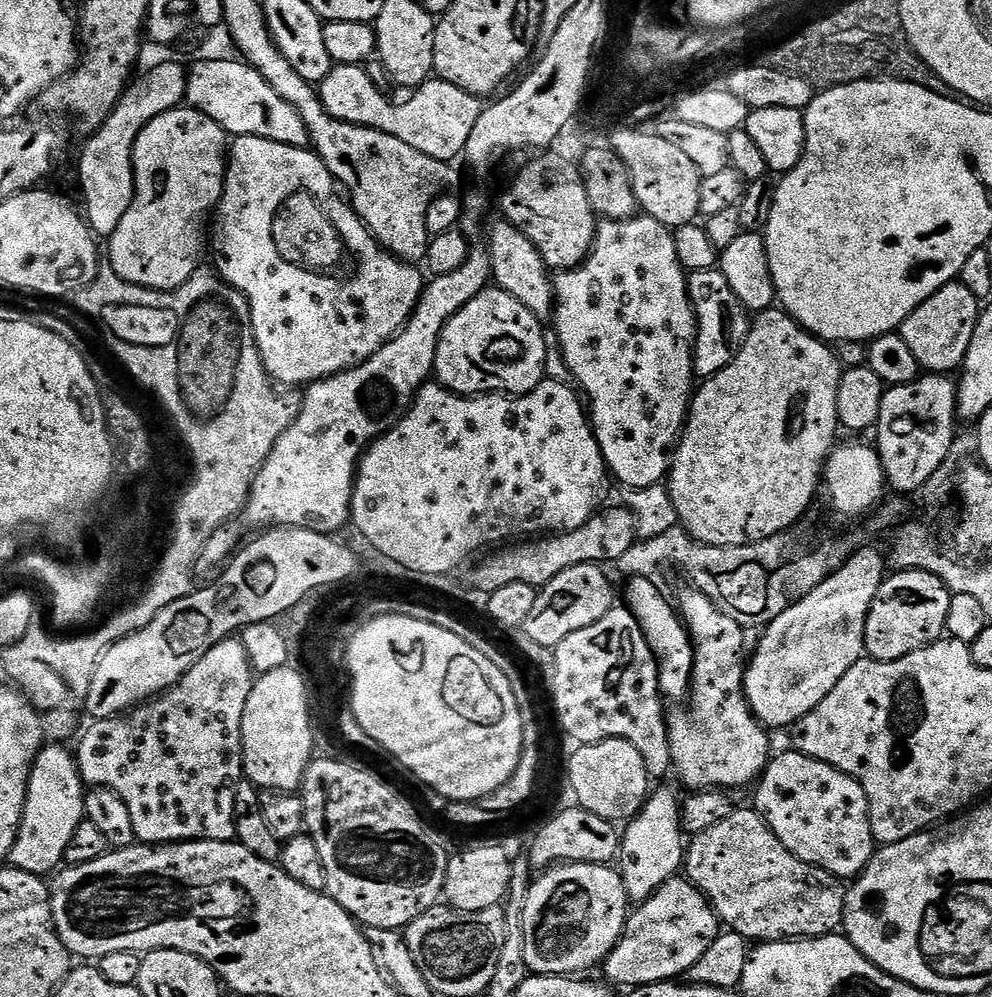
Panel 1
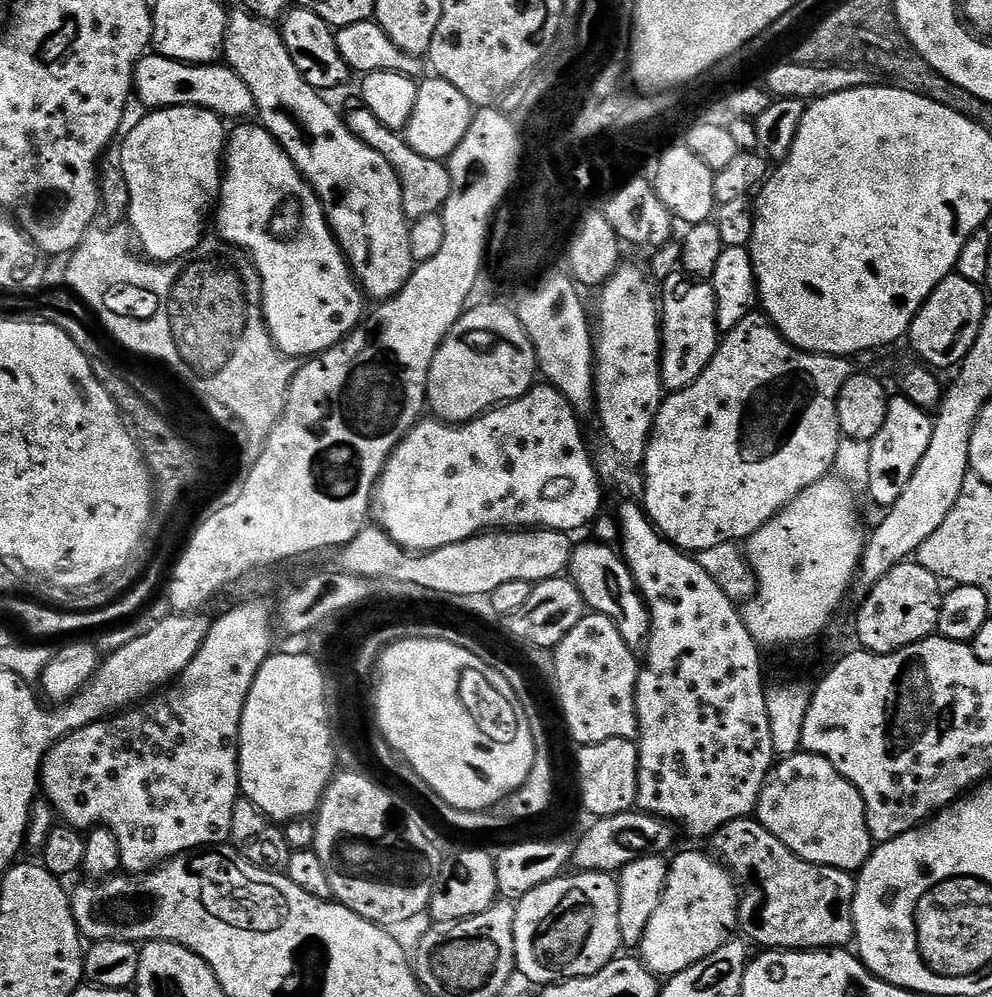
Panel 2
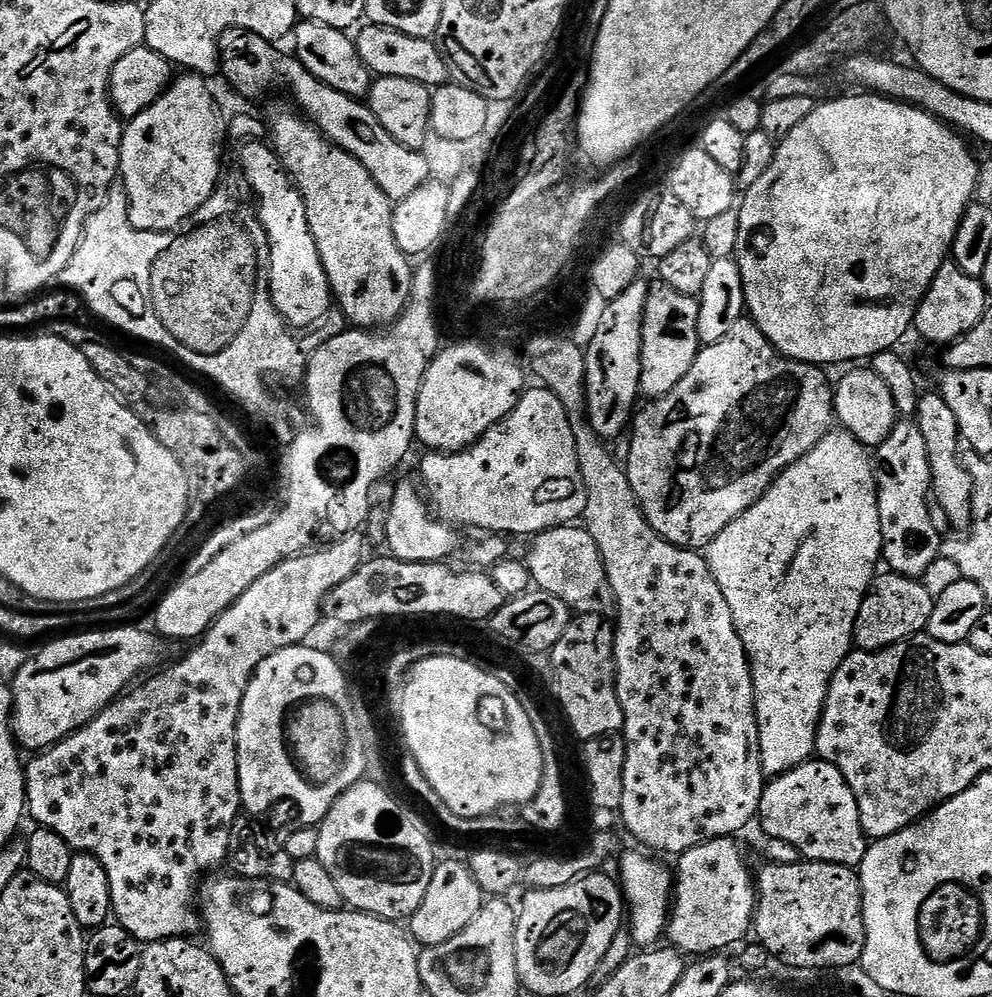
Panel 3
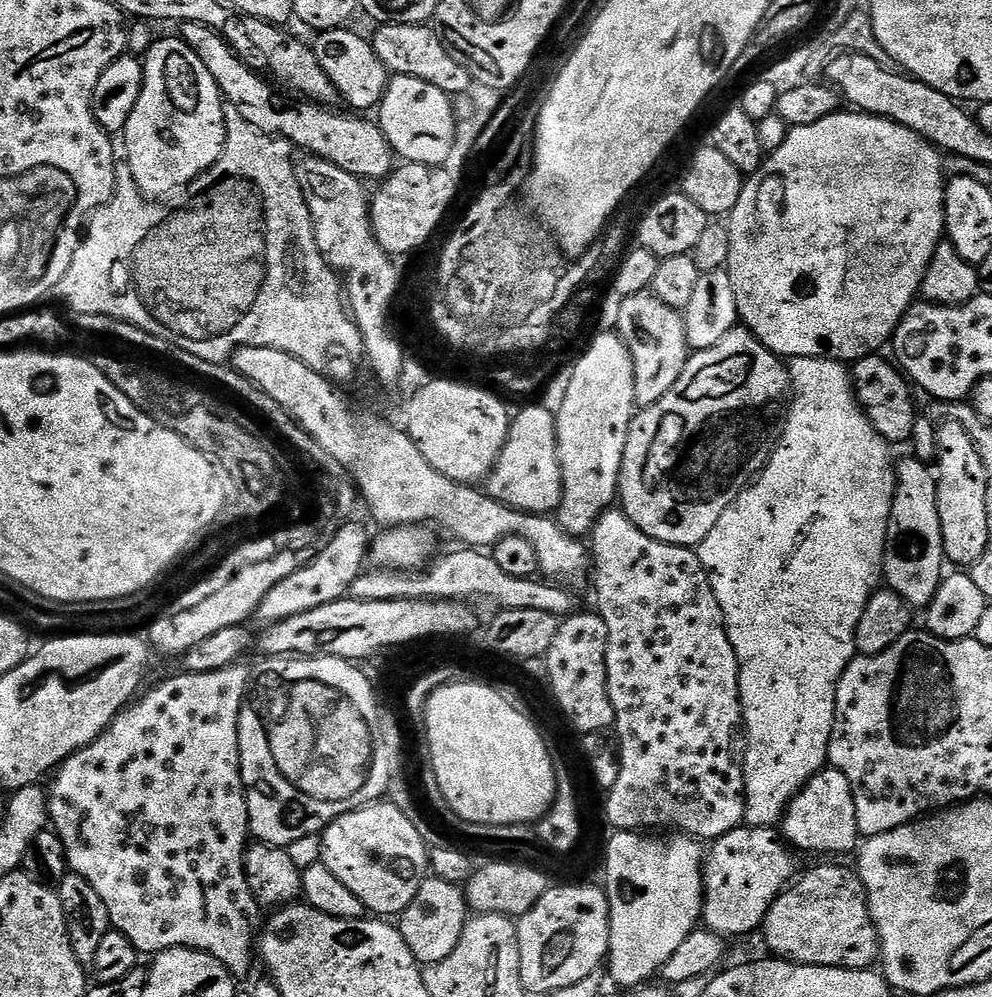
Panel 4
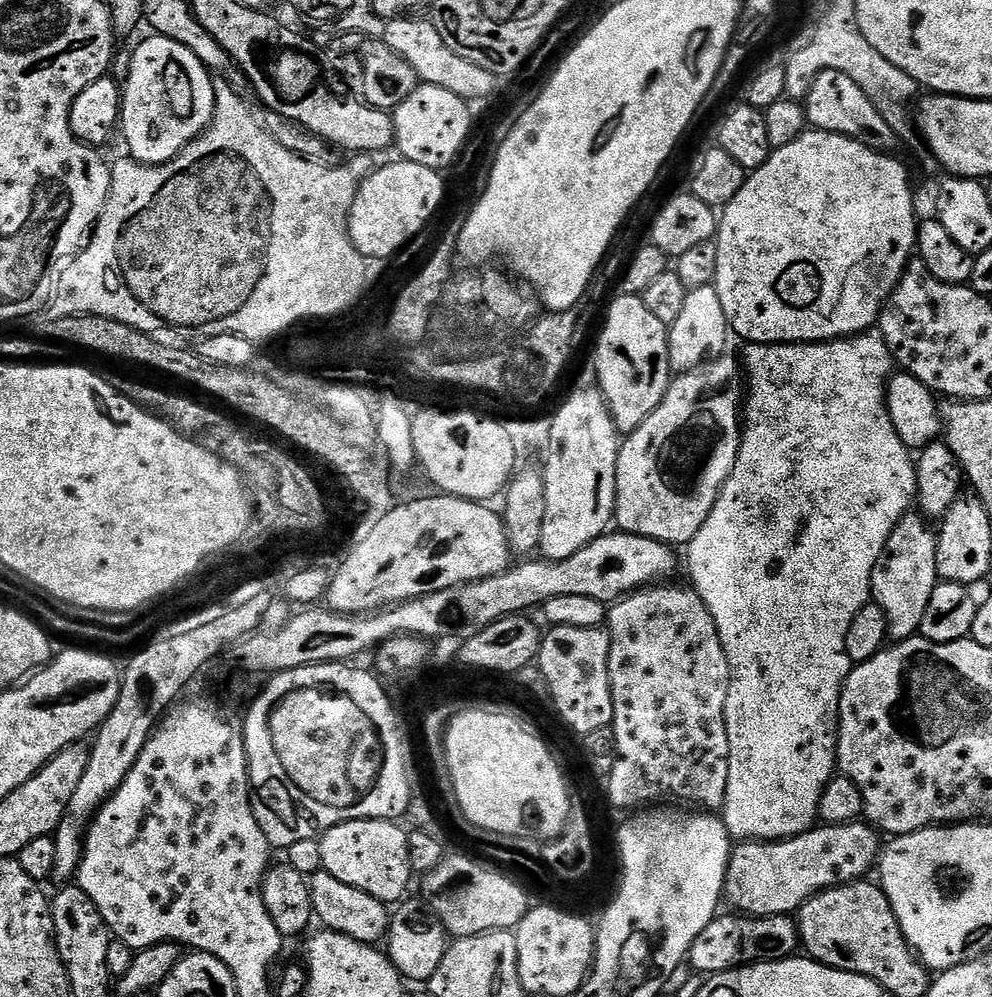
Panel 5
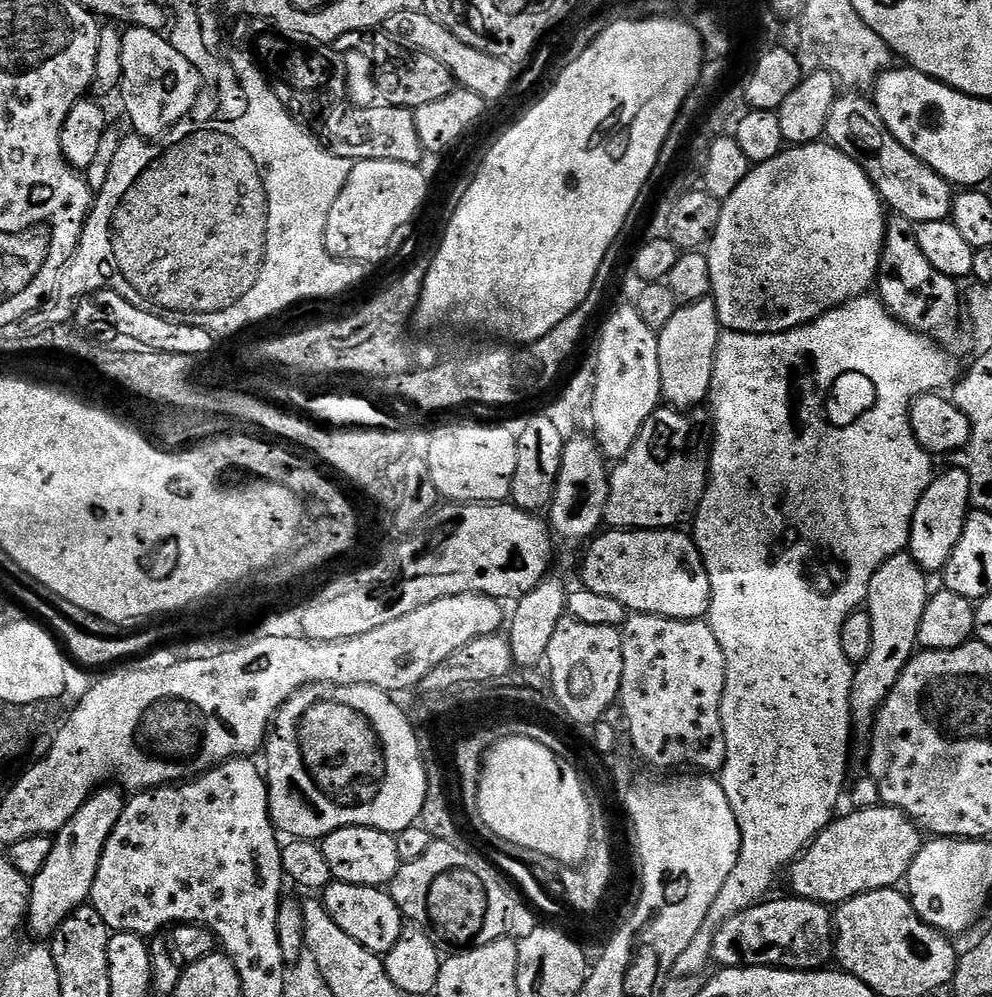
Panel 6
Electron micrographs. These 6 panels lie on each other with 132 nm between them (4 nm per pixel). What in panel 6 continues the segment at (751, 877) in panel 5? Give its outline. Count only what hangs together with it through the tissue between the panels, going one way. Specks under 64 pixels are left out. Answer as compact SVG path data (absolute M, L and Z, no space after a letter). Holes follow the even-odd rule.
M887 806L857 808L849 813L849 816L842 817L841 815L833 819L832 823L823 828L812 839L811 844L792 861L787 876L789 875L788 880L792 883L791 895L793 897L813 900L829 906L839 906L850 898L867 892L895 888L907 877L910 866L922 847L922 839L920 840L922 832L917 824L902 810Z

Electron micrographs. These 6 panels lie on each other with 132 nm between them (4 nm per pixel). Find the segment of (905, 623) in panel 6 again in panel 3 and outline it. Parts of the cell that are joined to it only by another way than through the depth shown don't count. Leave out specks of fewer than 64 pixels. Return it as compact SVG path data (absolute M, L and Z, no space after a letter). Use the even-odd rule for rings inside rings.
M904 418L897 423L897 426L895 430L892 431L890 434L890 438L886 438L886 442L884 444L881 444L879 448L875 449L874 452L874 467L876 470L876 493L878 494L878 510L880 511L880 533L882 534L882 538L884 539L884 551L882 553L882 560L885 565L889 564L891 571L895 573L897 576L911 576L913 578L924 578L924 575L927 574L928 571L932 568L932 563L935 562L937 559L938 561L941 559L942 556L942 535L940 536L940 532L938 529L936 529L936 524L934 521L932 521L932 512L930 509L928 509L928 500L930 504L930 497L932 496L932 471L930 470L930 458L926 454L926 442L922 438L922 430L918 430L918 426L913 422L911 419Z

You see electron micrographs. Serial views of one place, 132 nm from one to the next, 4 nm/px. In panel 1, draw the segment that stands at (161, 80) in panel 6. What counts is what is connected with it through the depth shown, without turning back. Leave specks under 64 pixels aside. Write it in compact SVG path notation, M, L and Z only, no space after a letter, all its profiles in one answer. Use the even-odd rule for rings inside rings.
M181 106L154 118L141 130L132 148L132 164L136 179L133 204L107 241L108 256L112 259L110 268L118 278L134 286L172 292L182 287L201 263L200 251L206 248L206 225L224 189L226 134L218 122L206 118L206 114L196 108Z

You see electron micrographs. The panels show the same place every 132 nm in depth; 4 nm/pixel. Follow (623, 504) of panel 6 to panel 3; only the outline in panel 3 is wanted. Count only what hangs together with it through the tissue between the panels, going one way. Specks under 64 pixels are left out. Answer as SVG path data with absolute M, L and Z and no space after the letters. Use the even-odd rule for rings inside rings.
M741 318L734 322L734 330L730 330L730 334L722 338L722 342L703 345L694 358L694 366L690 366L686 378L682 378L682 382L678 382L678 386L674 386L674 390L670 390L668 396L653 399L645 408L643 405L635 413L634 423L630 428L632 441L628 444L628 460L626 459L628 481L638 498L644 517L648 519L655 532L663 540L669 540L680 548L703 549L714 537L722 534L722 530L726 530L726 526L730 526L734 518L738 518L746 509L754 506L758 498L762 498L762 494L768 492L768 487L776 481L776 477L781 476L792 464L799 462L810 450L814 450L820 439L834 428L834 384L831 379L828 381L828 376L824 372L827 371L823 367L803 364L781 354L768 341L766 334L758 330L758 326L751 318Z

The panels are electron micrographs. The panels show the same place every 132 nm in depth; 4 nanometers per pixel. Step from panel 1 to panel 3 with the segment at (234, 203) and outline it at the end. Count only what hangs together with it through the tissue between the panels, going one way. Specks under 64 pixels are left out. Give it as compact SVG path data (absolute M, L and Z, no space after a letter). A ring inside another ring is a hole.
M248 142L244 149L240 152L240 164L244 167L244 176L248 179L248 184L252 187L252 192L256 195L255 207L258 209L258 215L262 226L266 230L268 235L268 245L270 246L270 266L271 270L268 271L268 281L272 287L272 305L279 310L280 316L284 319L285 324L291 326L293 329L296 328L308 328L311 324L316 324L324 315L328 312L328 307L333 307L334 297L332 295L332 288L328 284L328 275L326 270L322 266L322 258L318 254L318 246L314 242L314 234L310 234L310 222L306 218L306 206L304 205L304 200L300 196L300 192L296 189L296 185L292 183L292 177L288 175L288 171L283 168L280 164L279 158L276 157L276 153L272 151L271 147L267 143L260 144L264 142Z

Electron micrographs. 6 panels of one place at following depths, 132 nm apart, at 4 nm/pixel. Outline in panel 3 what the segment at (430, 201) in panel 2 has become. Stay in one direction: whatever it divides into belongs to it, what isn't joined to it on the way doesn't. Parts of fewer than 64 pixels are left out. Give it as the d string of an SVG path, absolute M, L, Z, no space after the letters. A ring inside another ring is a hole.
M238 28L226 30L216 46L221 77L225 76L244 96L260 96L284 80L289 94L296 99L295 107L316 125L316 129L331 144L358 158L358 162L370 170L370 178L382 186L382 194L389 196L392 201L410 198L410 194L429 183L430 167L420 150L402 146L402 142L398 142L398 138L394 138L390 130L378 122L363 99L342 94L342 90L334 90L334 86L326 86L326 82L314 78L314 74L310 74L310 70L306 70L306 66L302 66L295 55L283 56L275 43Z

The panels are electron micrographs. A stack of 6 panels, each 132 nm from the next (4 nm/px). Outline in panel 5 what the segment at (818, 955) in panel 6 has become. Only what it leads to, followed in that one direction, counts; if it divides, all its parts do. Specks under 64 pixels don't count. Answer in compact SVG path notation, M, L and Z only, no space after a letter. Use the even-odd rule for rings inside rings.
M717 915L716 919L710 922L710 926L706 926L706 930L702 930L698 938L694 938L686 959L693 973L704 972L705 977L710 977L716 976L719 972L745 968L747 964L767 964L769 960L786 960L795 957L801 947L800 930L797 921L791 915L724 915Z

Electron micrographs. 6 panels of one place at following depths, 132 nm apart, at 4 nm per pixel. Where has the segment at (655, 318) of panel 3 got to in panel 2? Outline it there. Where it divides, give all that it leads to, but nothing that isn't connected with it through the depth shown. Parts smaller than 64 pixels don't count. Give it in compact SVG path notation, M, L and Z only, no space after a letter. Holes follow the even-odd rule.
M677 270L672 275L666 277L662 282L662 288L664 288L664 296L662 292L662 299L659 301L660 305L660 377L664 383L665 389L669 393L681 392L686 386L690 386L693 382L700 377L700 375L706 370L706 366L710 366L710 362L714 358L716 349L720 347L720 341L722 339L722 329L716 325L716 299L714 298L714 290L711 283L704 278L693 278L683 271Z

